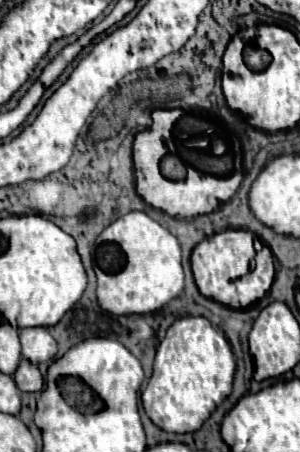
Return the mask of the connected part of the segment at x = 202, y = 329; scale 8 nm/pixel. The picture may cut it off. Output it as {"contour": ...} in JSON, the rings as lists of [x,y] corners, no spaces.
{"contour":[[[178,318],[160,342],[152,378],[142,392],[150,420],[166,432],[196,432],[232,392],[236,360],[230,342],[206,318]]]}

